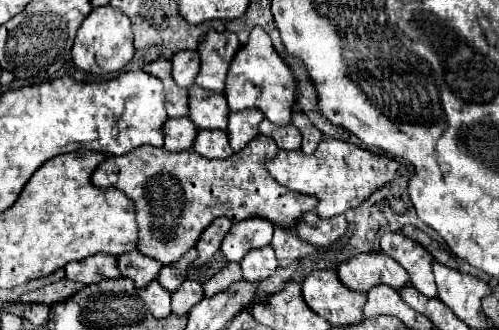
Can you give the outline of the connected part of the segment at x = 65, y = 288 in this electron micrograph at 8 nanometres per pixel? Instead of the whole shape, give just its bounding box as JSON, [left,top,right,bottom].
[19,280,83,304]

